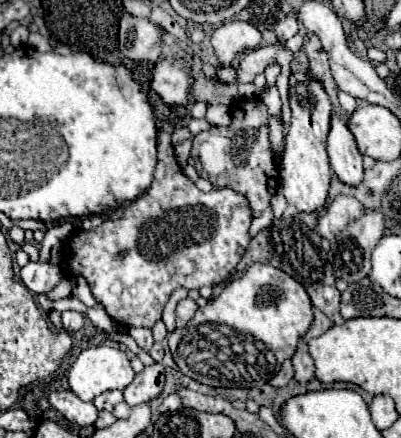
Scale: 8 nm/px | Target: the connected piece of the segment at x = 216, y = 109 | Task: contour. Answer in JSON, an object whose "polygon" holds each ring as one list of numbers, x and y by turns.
{"polygon":[[208,104,206,110,206,122,210,126,228,126,230,124,230,112,222,104]]}

